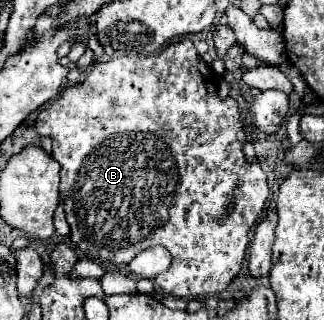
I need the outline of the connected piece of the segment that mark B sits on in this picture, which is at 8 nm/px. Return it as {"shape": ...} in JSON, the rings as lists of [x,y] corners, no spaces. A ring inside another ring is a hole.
{"shape":[[[180,39],[170,43],[164,51],[150,57],[114,57],[104,63],[92,65],[86,79],[76,85],[68,85],[60,91],[58,99],[48,103],[36,119],[36,133],[52,139],[52,157],[60,163],[60,199],[66,207],[66,219],[70,225],[70,239],[76,249],[80,249],[86,257],[106,263],[130,263],[132,257],[136,257],[140,251],[150,249],[152,245],[164,245],[172,253],[172,265],[168,271],[160,273],[154,281],[160,287],[160,291],[170,293],[174,297],[182,299],[204,299],[210,293],[224,291],[230,281],[240,273],[246,245],[250,241],[250,229],[256,223],[264,201],[268,197],[268,181],[266,173],[258,165],[258,161],[248,163],[242,145],[246,143],[246,135],[242,129],[238,105],[234,99],[218,97],[218,81],[220,77],[212,71],[210,65],[204,63],[194,49],[194,43],[190,39]]]}

